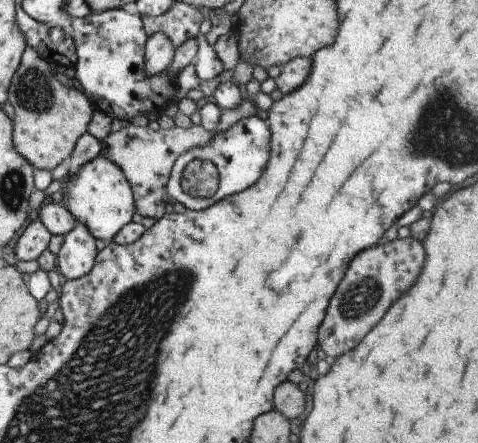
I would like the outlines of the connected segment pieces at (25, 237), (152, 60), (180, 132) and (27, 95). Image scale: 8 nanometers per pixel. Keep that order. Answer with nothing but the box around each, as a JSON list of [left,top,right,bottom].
[[16,219,52,262],[145,31,175,79],[100,93,257,220],[9,45,95,171]]

